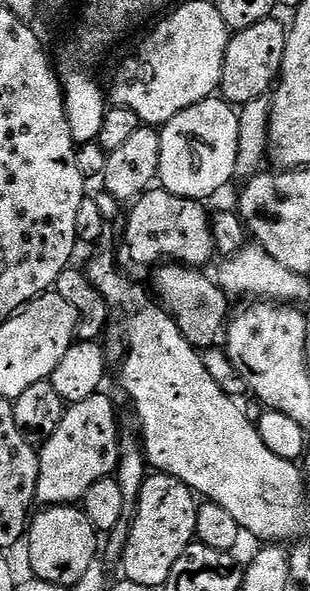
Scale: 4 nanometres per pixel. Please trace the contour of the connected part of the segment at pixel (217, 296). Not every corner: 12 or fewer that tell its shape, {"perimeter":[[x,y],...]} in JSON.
{"perimeter":[[181,263],[154,272],[158,302],[197,349],[220,342],[227,292]]}

